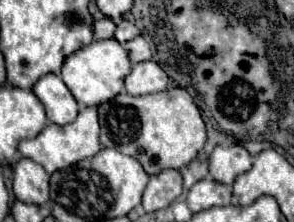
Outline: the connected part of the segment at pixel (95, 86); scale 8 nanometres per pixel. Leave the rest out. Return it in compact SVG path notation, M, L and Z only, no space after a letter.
M93 40L89 46L83 46L81 50L73 52L63 62L63 80L75 100L83 106L97 106L103 102L109 102L119 92L123 92L123 80L131 70L129 56L125 48L115 40Z

